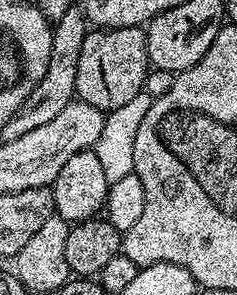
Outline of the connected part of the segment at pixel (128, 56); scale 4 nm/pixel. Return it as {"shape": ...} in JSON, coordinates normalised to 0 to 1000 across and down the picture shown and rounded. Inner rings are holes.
{"shape":[[[586,85],[498,92],[494,98],[392,95],[346,146],[346,186],[329,186],[329,268],[321,271],[321,329],[380,349],[380,363],[414,363],[439,386],[549,349],[565,322],[595,315],[608,271],[624,264],[633,210],[616,173],[616,108]]]}

